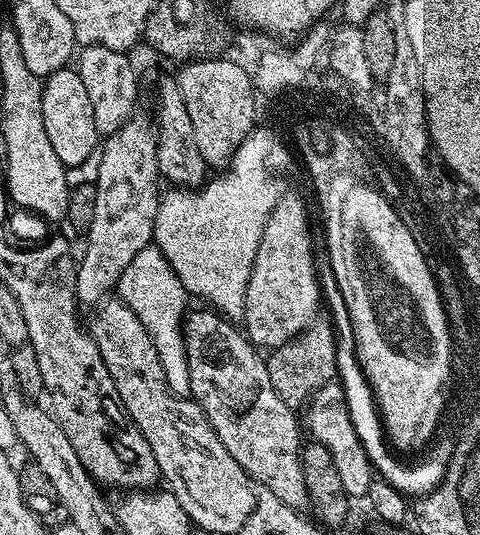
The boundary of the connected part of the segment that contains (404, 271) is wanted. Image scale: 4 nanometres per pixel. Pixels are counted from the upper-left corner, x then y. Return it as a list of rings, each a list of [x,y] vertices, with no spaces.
[[[338,183],[326,187],[326,196],[321,214],[326,219],[329,260],[349,310],[360,370],[374,391],[390,445],[396,451],[423,450],[434,438],[443,417],[445,394],[439,386],[444,386],[442,382],[453,375],[451,328],[447,325],[433,272],[425,256],[421,256],[421,248],[417,248],[413,233],[382,192],[366,189],[364,185]]]

